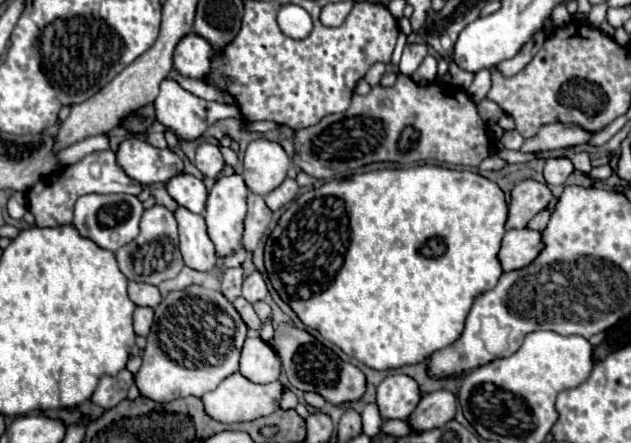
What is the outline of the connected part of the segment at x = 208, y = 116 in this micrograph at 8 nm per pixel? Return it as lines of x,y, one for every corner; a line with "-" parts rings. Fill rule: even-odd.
164,78
162,84
160,84
160,92
154,100
154,106
156,106
156,118
158,122
162,122
164,126
172,128
180,138
184,140
194,140
198,136
204,134
204,130
214,124
216,120
222,120
222,118
230,118
232,114
236,114
236,118
242,118
246,124
252,124
250,120
244,118
244,114
240,112
240,108
236,106
228,106
228,104
218,104
218,102
208,102
208,100
202,100
194,94
190,94
188,90
184,90
176,80
172,78

